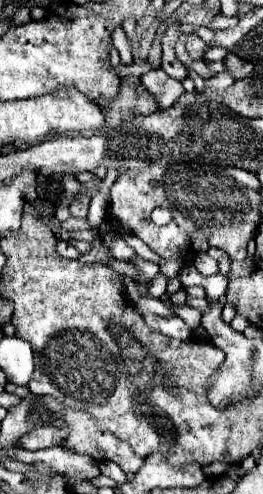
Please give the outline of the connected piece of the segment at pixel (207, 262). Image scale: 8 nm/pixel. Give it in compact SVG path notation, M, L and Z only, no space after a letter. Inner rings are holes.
M199 252L197 256L195 256L195 260L193 260L193 266L199 270L199 274L203 274L203 276L213 276L213 274L217 274L217 260L213 260L207 252Z

